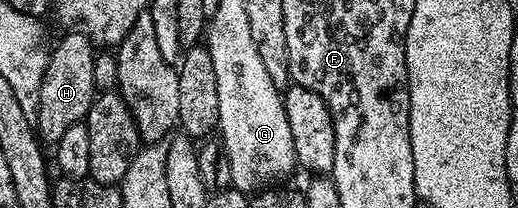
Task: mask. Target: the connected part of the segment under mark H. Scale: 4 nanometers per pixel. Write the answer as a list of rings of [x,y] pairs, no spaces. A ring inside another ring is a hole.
[[[84,31],[69,32],[57,44],[57,49],[49,52],[49,65],[43,74],[43,86],[39,90],[39,102],[37,103],[37,114],[35,117],[35,131],[46,145],[56,145],[59,138],[76,124],[82,123],[85,116],[91,110],[95,99],[95,89],[93,87],[93,57],[95,55],[95,45]]]

